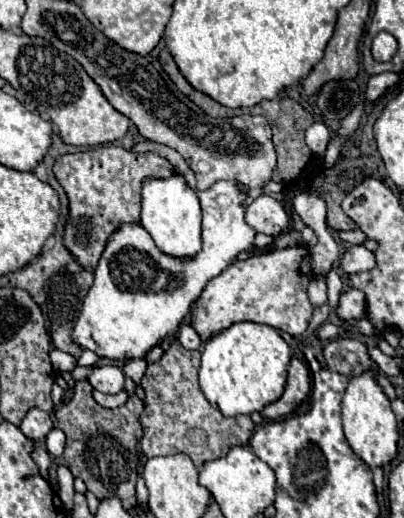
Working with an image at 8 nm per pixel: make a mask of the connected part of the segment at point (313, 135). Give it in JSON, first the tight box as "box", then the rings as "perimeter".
{"box":[306,122,330,156],"perimeter":[[[316,122],[306,130],[306,144],[314,154],[324,156],[328,142],[330,142],[330,130],[324,124]]]}

